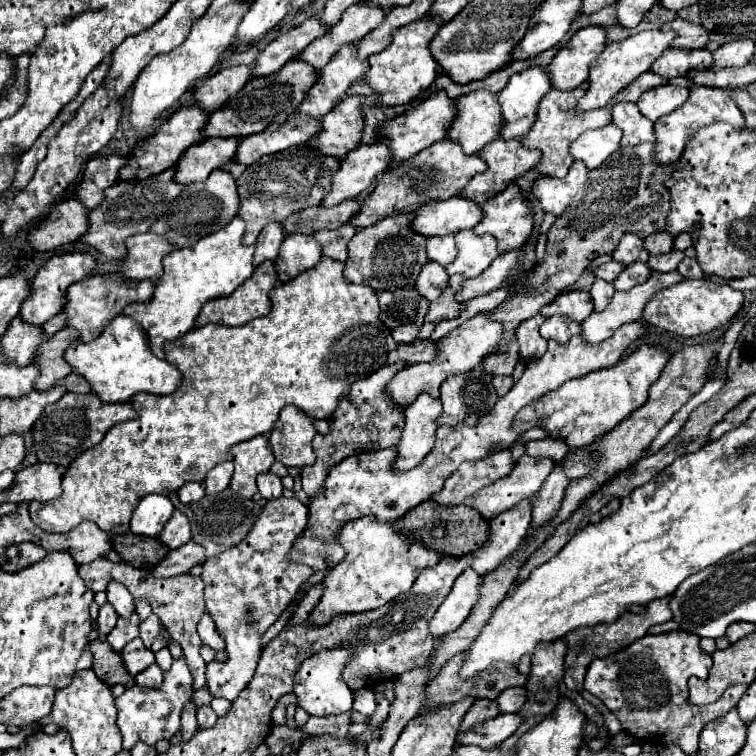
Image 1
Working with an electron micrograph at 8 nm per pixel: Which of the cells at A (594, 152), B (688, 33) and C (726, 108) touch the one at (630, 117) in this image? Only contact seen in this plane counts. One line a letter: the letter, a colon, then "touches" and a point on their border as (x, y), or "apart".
A: touches (620, 130)
B: apart
C: touches (654, 132)

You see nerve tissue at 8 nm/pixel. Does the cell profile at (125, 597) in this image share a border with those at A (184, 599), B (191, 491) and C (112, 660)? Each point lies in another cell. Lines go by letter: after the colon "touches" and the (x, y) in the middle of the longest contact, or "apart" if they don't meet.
A: touches (123, 585)
B: apart
C: apart

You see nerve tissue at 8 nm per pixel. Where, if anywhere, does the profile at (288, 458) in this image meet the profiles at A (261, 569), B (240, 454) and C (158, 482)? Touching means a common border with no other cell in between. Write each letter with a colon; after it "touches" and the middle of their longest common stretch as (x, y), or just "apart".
A: apart
B: touches (269, 448)
C: touches (282, 408)

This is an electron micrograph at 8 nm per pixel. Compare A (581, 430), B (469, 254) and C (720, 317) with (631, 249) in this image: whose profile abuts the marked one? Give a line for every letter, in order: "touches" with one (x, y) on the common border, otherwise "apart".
A: apart
B: apart
C: apart

